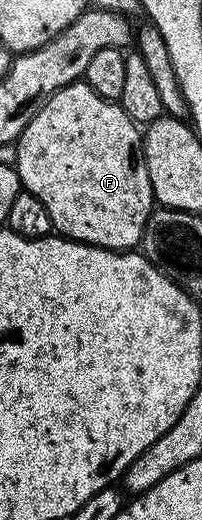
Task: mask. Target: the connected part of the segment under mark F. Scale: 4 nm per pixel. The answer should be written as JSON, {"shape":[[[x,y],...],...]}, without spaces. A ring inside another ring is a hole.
{"shape":[[[85,80],[74,81],[71,85],[64,86],[63,89],[56,91],[52,96],[44,101],[39,111],[33,119],[23,129],[23,133],[17,137],[16,148],[18,147],[18,161],[16,160],[16,168],[22,187],[25,192],[36,195],[36,199],[40,199],[40,203],[44,203],[44,211],[48,211],[48,219],[52,219],[55,230],[61,236],[69,239],[74,243],[83,245],[99,245],[101,249],[107,251],[130,251],[141,242],[144,235],[144,227],[148,223],[151,213],[156,208],[154,192],[152,191],[152,183],[148,179],[148,167],[146,160],[142,158],[142,133],[139,126],[134,124],[128,114],[122,109],[121,104],[117,101],[109,101],[100,95],[96,95],[96,91],[92,91],[92,87],[87,85]]]}

